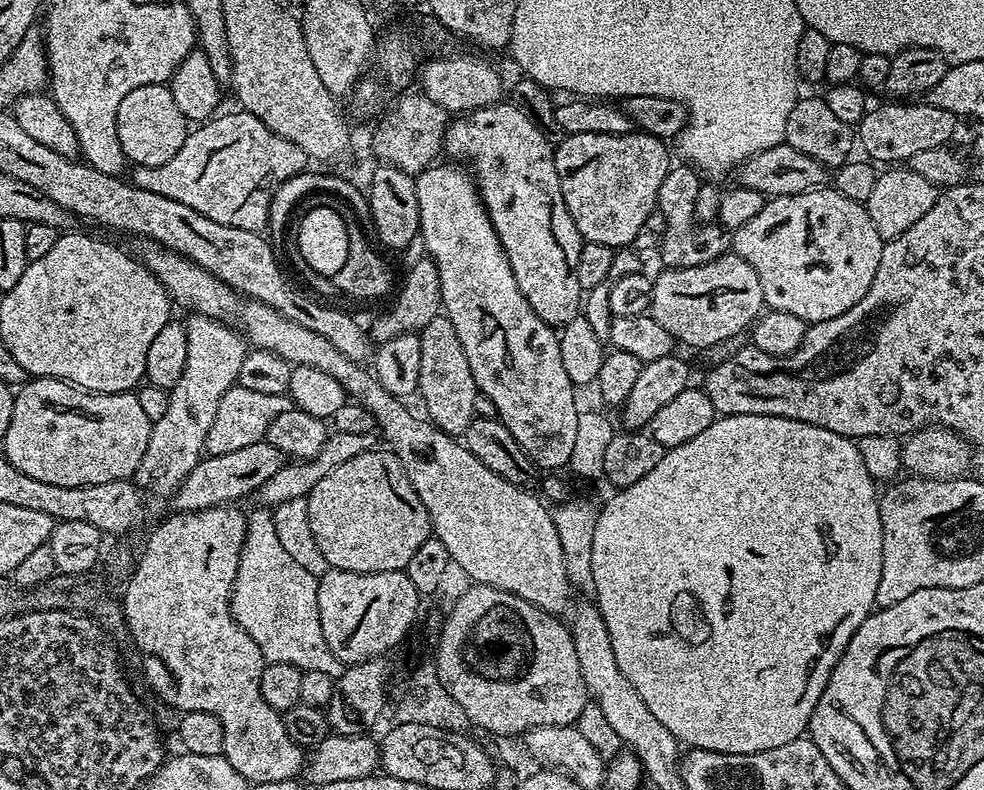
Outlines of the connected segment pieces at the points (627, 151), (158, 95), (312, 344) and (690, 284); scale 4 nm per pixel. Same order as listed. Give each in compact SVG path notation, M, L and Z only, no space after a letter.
M639 130L622 134L574 134L565 135L564 141L555 145L556 169L558 182L562 186L562 198L566 202L566 210L570 210L570 218L574 218L574 226L578 226L581 237L587 243L610 246L619 250L633 243L639 232L645 231L644 223L650 214L657 211L656 199L662 187L662 178L666 178L670 161L668 161L669 145Z
M168 84L138 86L138 90L130 90L130 94L122 98L122 106L118 106L118 142L124 151L125 161L133 165L162 166L162 162L170 162L170 158L182 150L182 142L186 142L189 131L190 121L182 114L182 110L178 110Z
M144 240L141 243L138 259L154 274L162 286L168 291L168 297L173 305L189 308L189 313L197 316L209 316L215 320L221 320L224 324L230 324L246 337L249 345L265 348L282 358L286 358L292 365L305 364L314 366L318 370L325 371L332 378L338 378L345 393L355 403L366 406L370 414L374 414L379 435L384 435L389 440L390 450L402 462L405 474L410 478L418 498L422 498L422 506L426 506L426 514L432 523L432 536L446 546L450 554L452 564L460 567L472 584L485 584L498 590L506 590L526 602L541 608L543 612L564 614L569 611L573 603L572 594L574 588L569 584L566 574L566 562L563 560L562 545L558 540L558 533L554 528L552 513L549 505L539 495L531 496L521 485L511 484L490 469L475 457L468 448L455 436L436 427L431 420L423 415L415 416L404 405L405 401L399 396L391 396L378 382L375 371L364 369L363 363L346 358L340 350L330 346L322 334L314 334L314 330L306 330L306 326L298 326L290 318L278 314L270 306L266 306L257 300L249 300L247 296L241 296L227 284L222 282L214 274L210 274L202 266L198 266L190 258L178 254L161 244L155 244L153 240Z
M729 254L706 266L670 268L652 281L650 315L670 333L677 345L712 348L747 329L765 307L758 274L742 257Z

